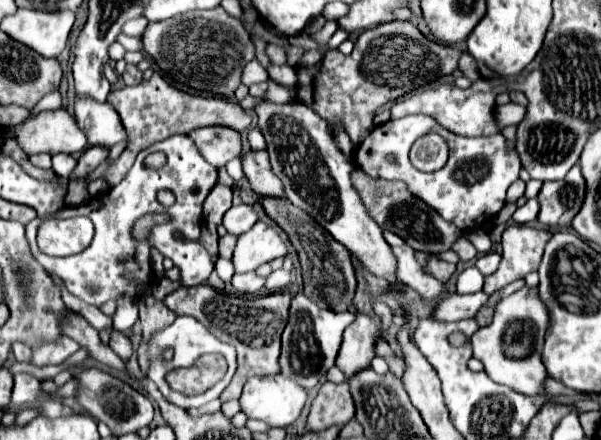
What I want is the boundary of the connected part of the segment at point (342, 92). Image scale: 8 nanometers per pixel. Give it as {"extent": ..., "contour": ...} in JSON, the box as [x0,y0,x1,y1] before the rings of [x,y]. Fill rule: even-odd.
{"extent":[294,22,460,144],"contour":[[[386,22],[364,30],[352,54],[342,56],[338,50],[330,50],[318,64],[294,66],[298,74],[296,102],[306,104],[318,116],[328,122],[330,134],[340,124],[354,144],[360,144],[374,128],[374,112],[414,88],[424,86],[430,78],[448,76],[458,68],[460,48],[442,46],[428,40],[410,22]]]}

